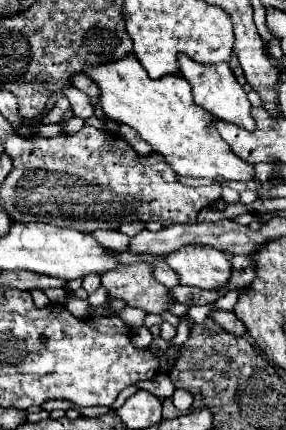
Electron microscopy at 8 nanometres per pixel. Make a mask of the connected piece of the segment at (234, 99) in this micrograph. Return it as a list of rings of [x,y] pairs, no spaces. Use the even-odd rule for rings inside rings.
[[[179,55],[179,65],[181,65],[181,73],[183,77],[191,83],[193,87],[193,97],[195,103],[201,103],[203,109],[211,111],[217,119],[227,121],[227,123],[235,123],[247,131],[255,129],[255,119],[251,117],[251,105],[247,99],[247,93],[243,91],[243,87],[237,83],[233,71],[229,69],[227,63],[215,63],[215,65],[203,65],[203,63],[195,63],[193,59],[189,59],[187,55]]]

